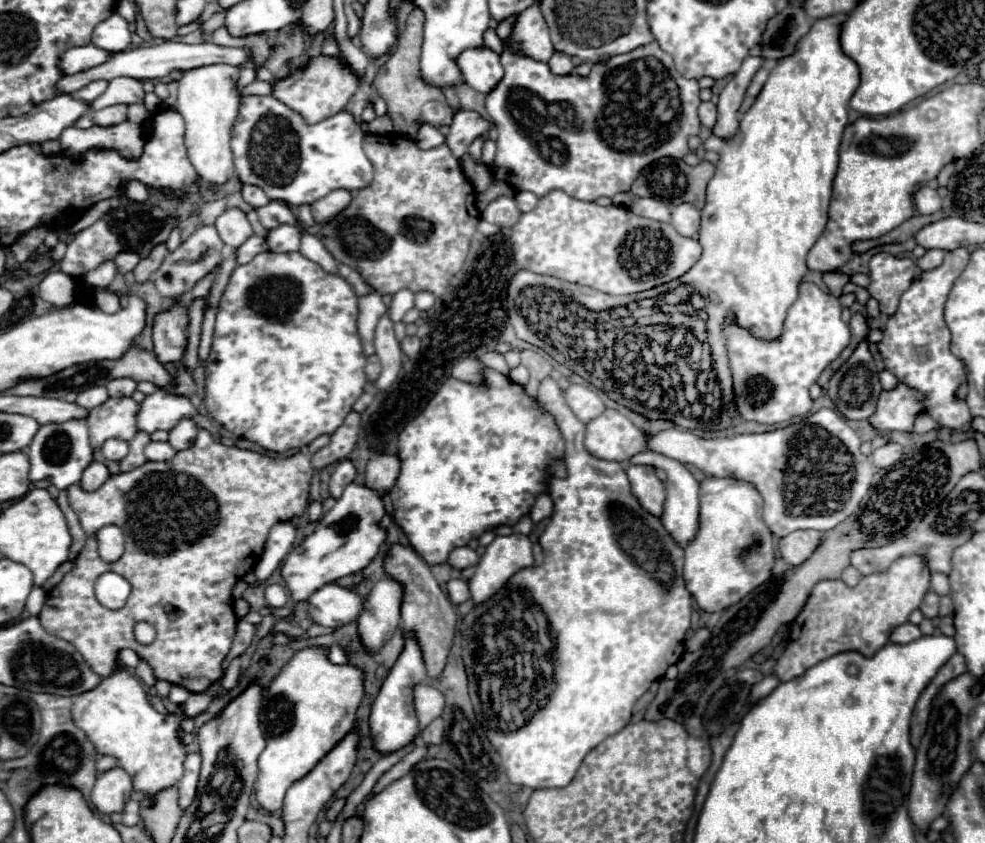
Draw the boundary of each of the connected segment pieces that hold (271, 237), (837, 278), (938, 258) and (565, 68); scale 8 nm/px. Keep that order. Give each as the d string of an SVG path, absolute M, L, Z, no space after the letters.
M283 223L269 231L267 245L275 253L287 253L287 251L299 251L301 245L301 229L297 225Z
M835 271L835 273L825 273L823 275L823 283L829 287L829 291L839 297L841 291L843 291L843 285L849 283L849 275L841 273L841 271Z
M929 249L923 257L917 259L917 265L921 271L931 271L943 263L943 255L945 255L945 251L941 251L941 249Z
M555 51L553 57L549 59L549 67L551 67L551 71L557 73L557 75L567 75L567 73L571 73L573 63L571 63L571 57L569 57L567 53Z

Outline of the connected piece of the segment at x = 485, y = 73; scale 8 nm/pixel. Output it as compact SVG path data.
M485 45L459 53L457 67L463 81L481 93L489 93L493 89L493 83L497 83L497 79L501 79L503 75L499 55Z

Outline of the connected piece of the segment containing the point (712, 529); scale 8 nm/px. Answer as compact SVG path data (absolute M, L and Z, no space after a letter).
M737 479L703 481L699 511L699 533L685 549L685 587L695 597L701 611L717 613L739 603L771 577L775 563L773 535L763 523L763 499L755 487Z

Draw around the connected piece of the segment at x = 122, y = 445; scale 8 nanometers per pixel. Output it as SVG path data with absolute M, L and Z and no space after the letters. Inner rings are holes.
M109 439L109 441L103 443L101 453L103 453L105 459L121 461L129 453L129 443L127 441L121 441L121 439Z

